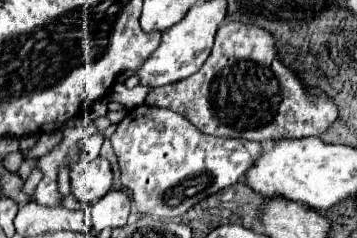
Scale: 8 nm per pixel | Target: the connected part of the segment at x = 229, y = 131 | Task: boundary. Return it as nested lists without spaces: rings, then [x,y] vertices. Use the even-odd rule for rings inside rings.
[[[222,22],[216,32],[216,42],[212,48],[212,54],[204,62],[204,66],[190,78],[180,80],[170,86],[152,88],[146,96],[148,106],[164,106],[178,114],[182,114],[186,120],[196,124],[200,132],[212,134],[212,136],[226,136],[226,138],[246,138],[246,140],[276,140],[276,138],[308,138],[308,136],[320,136],[338,114],[336,104],[322,92],[306,88],[298,76],[288,70],[278,58],[276,58],[276,46],[274,38],[258,28],[248,26],[242,22]]]

